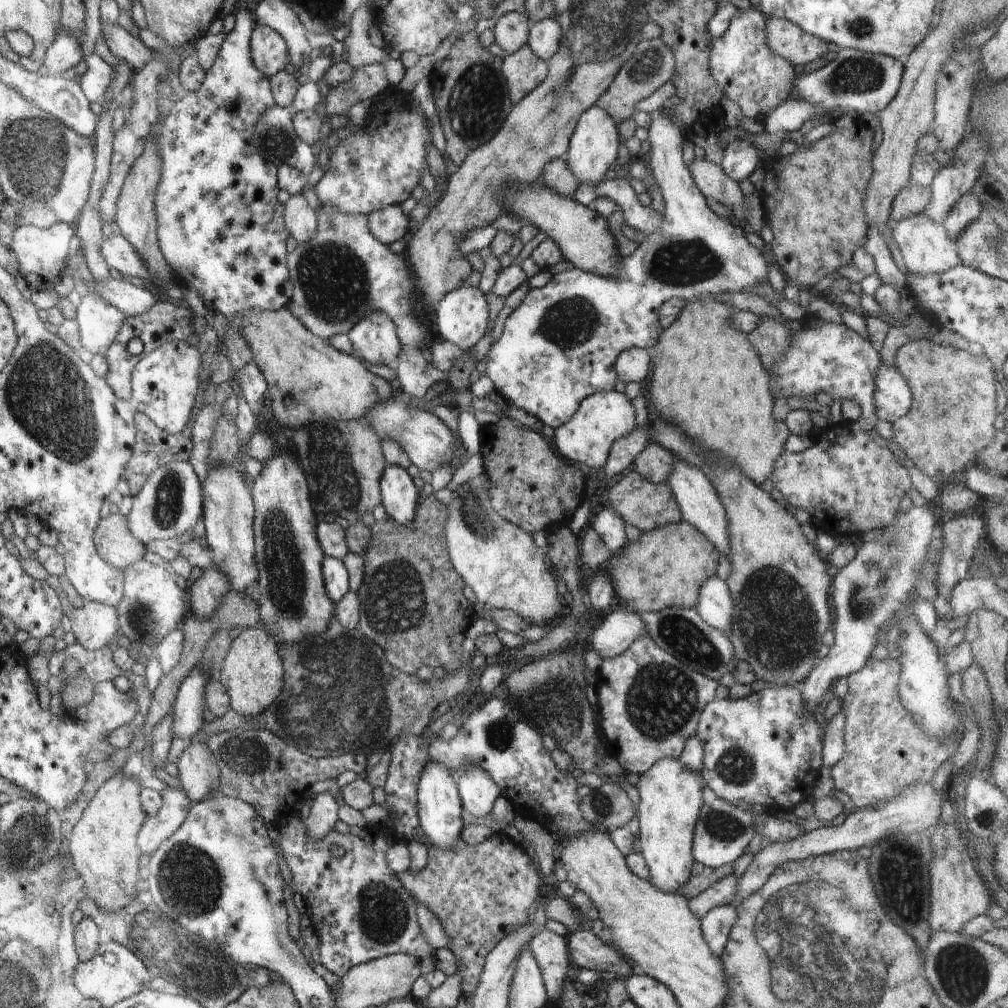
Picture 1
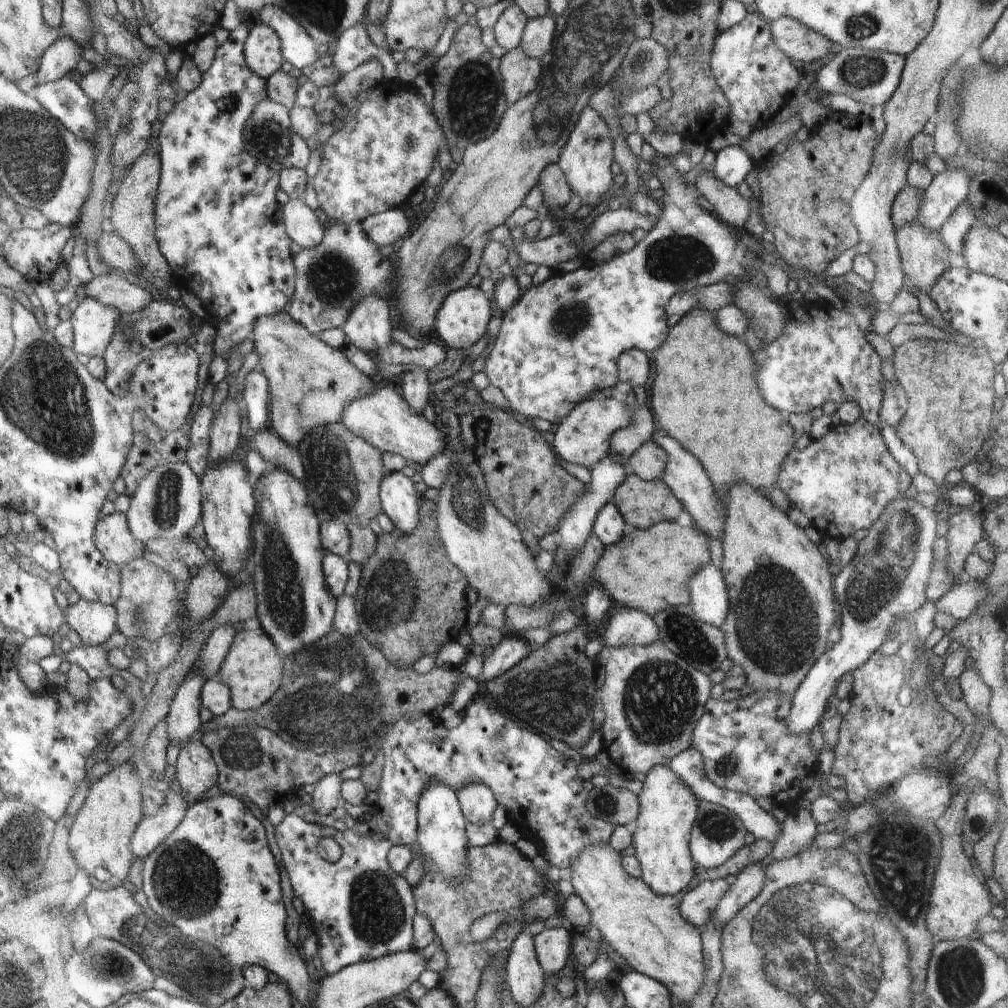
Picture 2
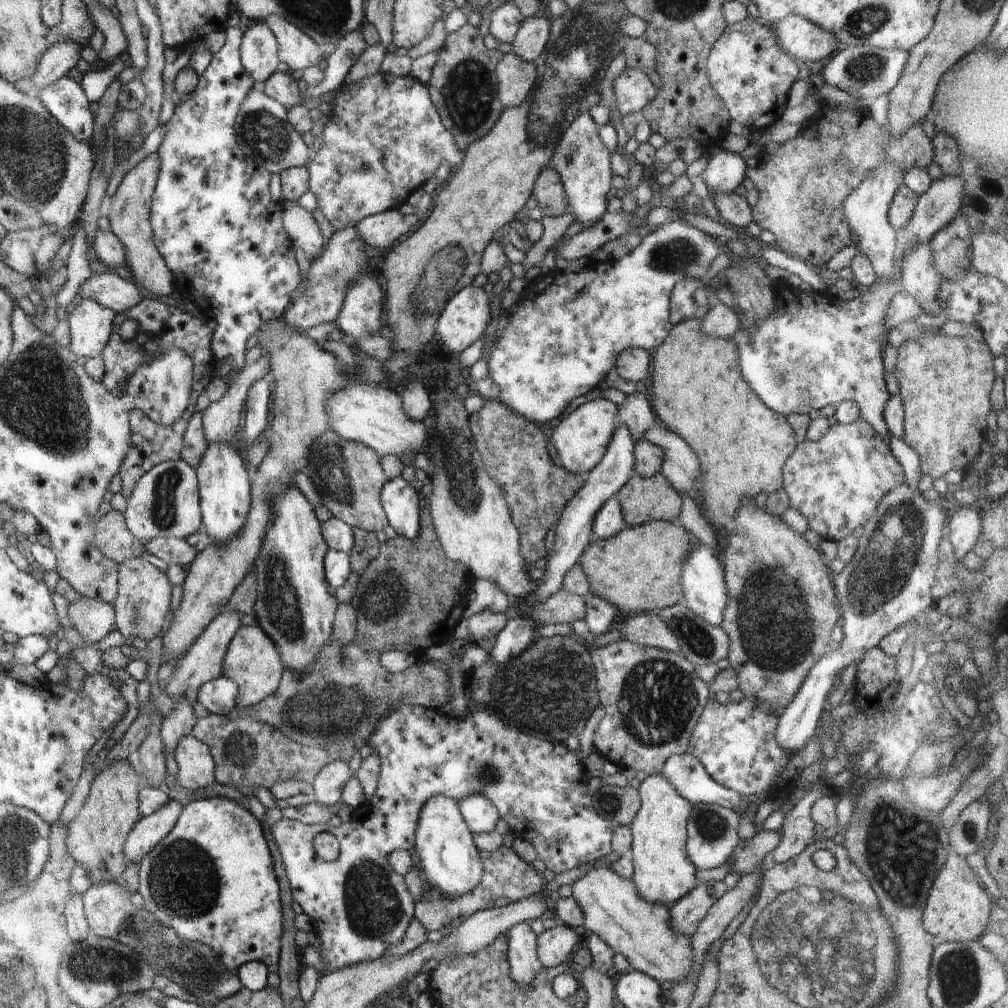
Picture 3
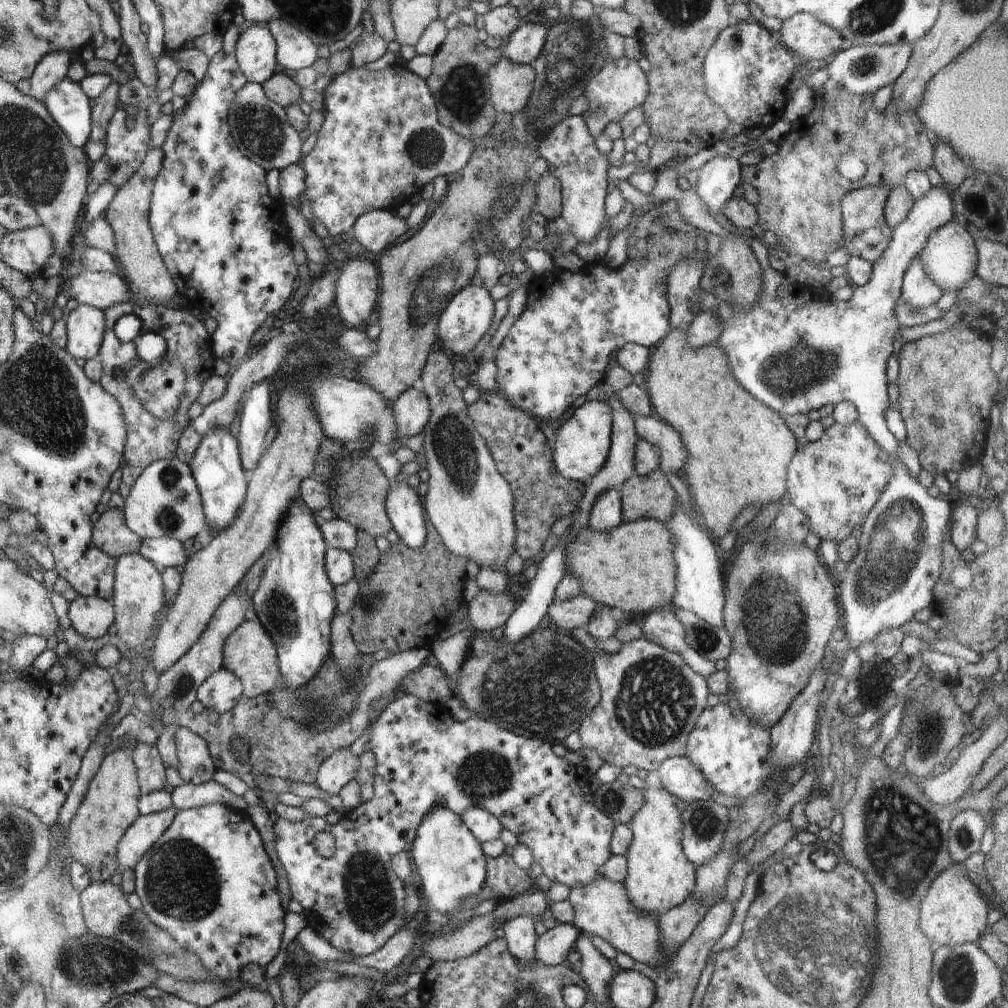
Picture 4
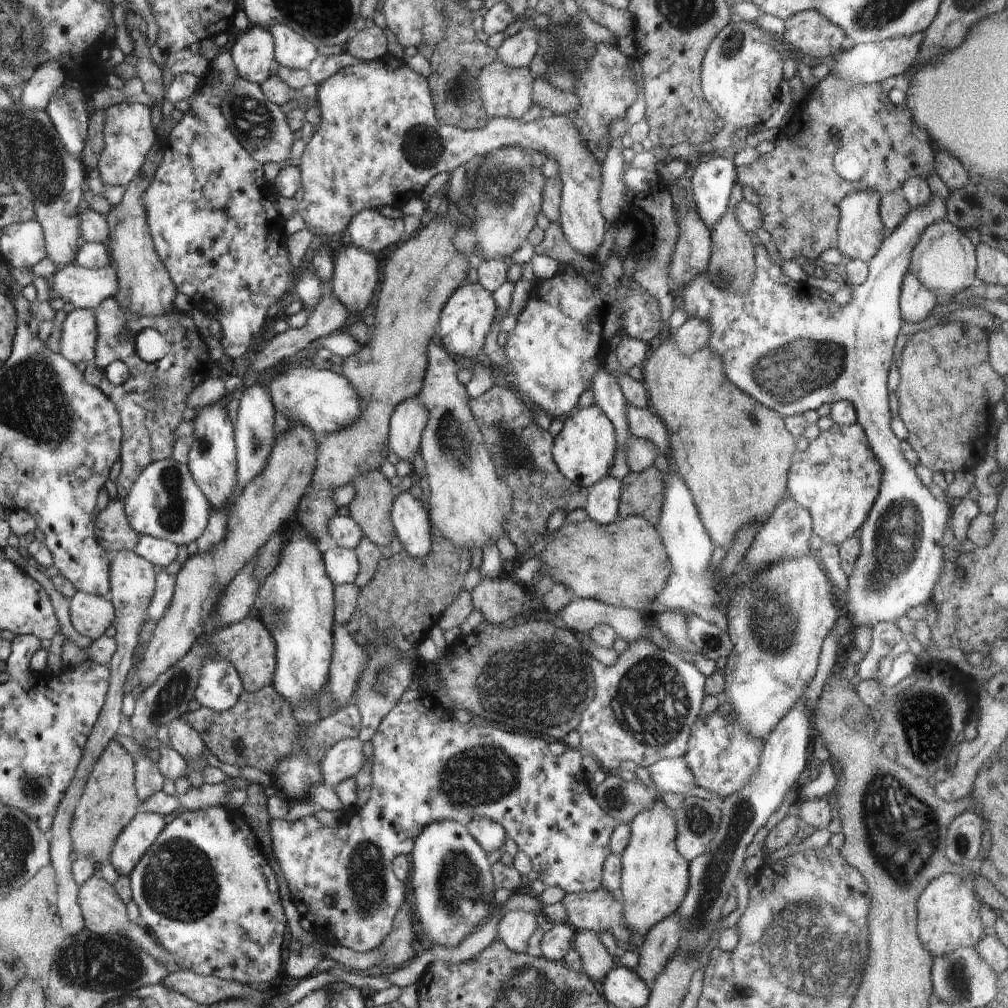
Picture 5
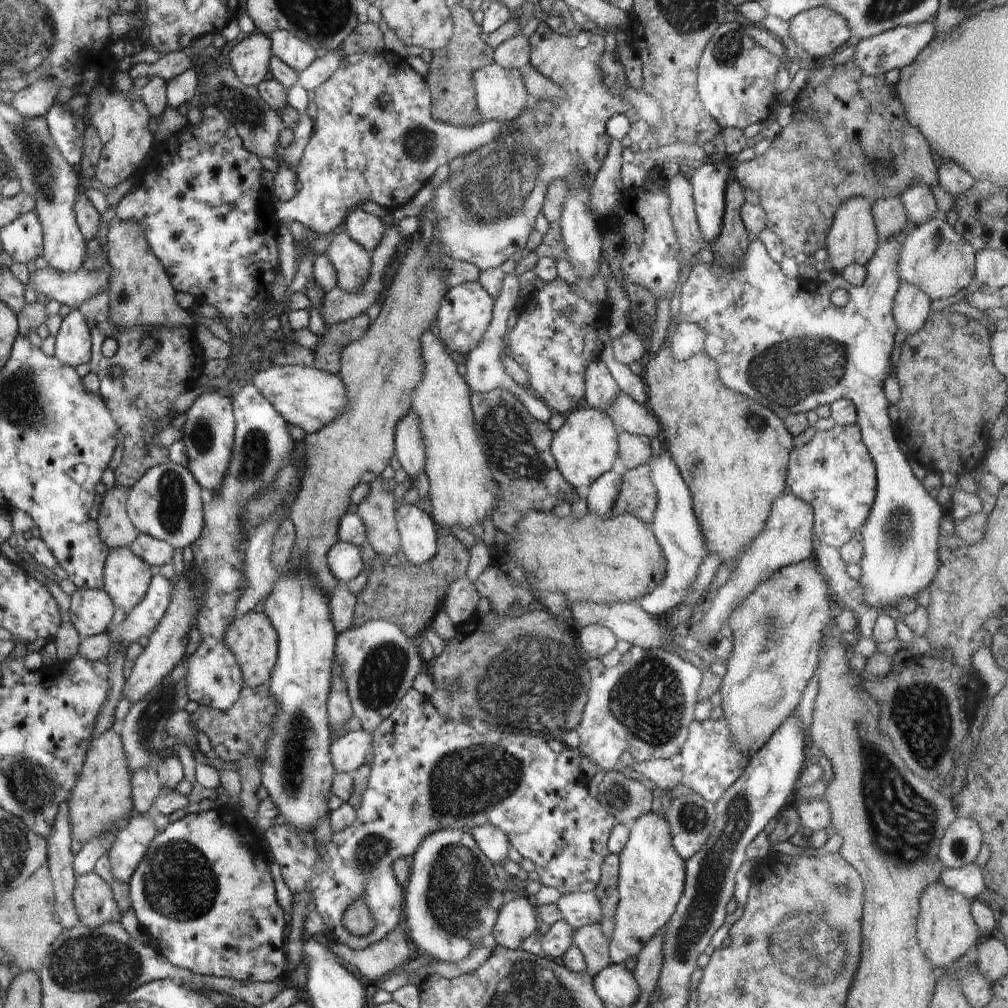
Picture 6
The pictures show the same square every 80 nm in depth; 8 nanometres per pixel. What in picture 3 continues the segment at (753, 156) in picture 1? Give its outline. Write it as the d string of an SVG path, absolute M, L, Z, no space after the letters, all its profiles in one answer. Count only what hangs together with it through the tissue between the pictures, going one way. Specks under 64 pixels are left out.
M722 148L709 158L709 164L700 176L704 178L710 196L716 191L729 193L738 188L747 177L747 168L746 158L740 156L740 153Z

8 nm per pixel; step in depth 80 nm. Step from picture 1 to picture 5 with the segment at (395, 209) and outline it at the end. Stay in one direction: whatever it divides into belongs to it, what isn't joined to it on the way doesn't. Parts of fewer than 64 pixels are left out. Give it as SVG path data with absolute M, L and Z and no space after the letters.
M365 209L350 220L344 236L376 258L388 246L400 242L404 235L403 218L386 218L376 209Z

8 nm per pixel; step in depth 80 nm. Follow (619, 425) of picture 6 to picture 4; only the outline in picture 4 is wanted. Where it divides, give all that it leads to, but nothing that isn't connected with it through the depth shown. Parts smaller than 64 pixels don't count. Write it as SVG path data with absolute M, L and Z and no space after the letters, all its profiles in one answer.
M654 414L649 416L634 416L634 428L639 439L646 440L654 444L660 450L661 467L665 472L678 474L686 466L686 448L682 446L682 440L674 432L674 428L666 426Z

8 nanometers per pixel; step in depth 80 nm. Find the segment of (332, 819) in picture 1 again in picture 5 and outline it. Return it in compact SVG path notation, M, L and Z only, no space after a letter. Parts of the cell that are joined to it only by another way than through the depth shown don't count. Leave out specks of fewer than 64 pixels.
M346 738L326 750L320 762L323 784L335 786L346 778L355 778L365 762L363 746L360 738Z

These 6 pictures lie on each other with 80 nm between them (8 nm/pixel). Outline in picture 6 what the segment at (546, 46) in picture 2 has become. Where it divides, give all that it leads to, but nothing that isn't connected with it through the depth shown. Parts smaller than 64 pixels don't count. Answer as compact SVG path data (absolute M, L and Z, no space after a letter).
M523 33L512 36L494 50L494 64L508 70L521 70L530 61L529 38Z

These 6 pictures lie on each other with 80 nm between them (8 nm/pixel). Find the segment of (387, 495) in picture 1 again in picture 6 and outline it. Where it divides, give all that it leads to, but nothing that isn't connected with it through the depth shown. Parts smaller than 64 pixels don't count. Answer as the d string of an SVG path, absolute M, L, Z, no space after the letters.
M402 504L396 510L396 525L401 549L408 562L420 566L430 561L438 552L437 525L420 506Z

